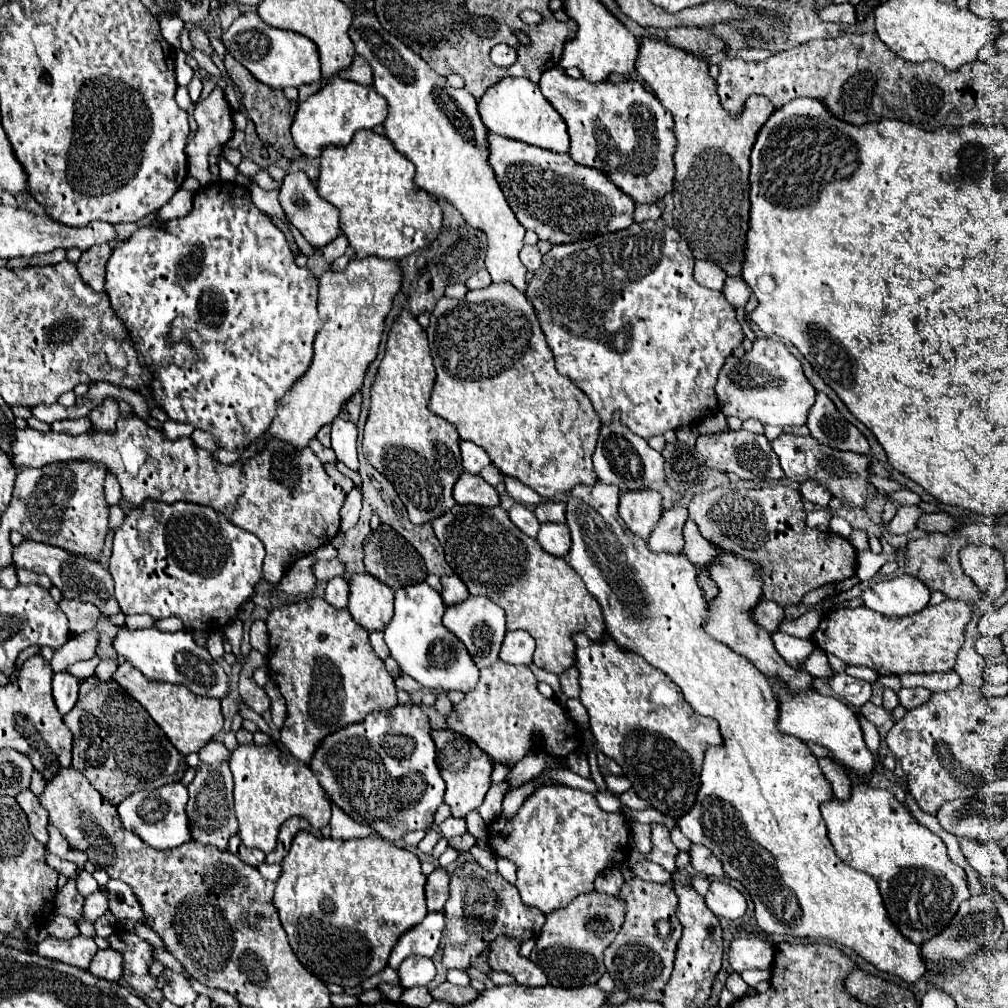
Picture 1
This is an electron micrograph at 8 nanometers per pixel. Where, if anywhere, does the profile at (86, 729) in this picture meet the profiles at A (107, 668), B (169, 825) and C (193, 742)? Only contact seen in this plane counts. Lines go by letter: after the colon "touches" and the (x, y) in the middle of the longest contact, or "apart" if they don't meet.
A: touches (102, 679)
B: touches (146, 790)
C: touches (150, 716)

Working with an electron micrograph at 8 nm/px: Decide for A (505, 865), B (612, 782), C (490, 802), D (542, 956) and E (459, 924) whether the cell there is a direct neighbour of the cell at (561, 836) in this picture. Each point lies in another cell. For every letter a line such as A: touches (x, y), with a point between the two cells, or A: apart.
A: touches (512, 862)
B: apart
C: touches (495, 820)
D: touches (570, 901)
E: touches (528, 904)

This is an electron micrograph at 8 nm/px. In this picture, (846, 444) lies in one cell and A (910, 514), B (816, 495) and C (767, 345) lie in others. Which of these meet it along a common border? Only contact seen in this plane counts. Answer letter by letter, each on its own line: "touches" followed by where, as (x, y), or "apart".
A: apart
B: apart
C: touches (811, 408)

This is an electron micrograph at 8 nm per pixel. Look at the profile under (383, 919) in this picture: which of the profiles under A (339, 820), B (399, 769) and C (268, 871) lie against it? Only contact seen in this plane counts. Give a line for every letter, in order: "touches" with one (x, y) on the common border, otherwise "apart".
A: touches (353, 838)
B: touches (384, 837)
C: touches (279, 874)

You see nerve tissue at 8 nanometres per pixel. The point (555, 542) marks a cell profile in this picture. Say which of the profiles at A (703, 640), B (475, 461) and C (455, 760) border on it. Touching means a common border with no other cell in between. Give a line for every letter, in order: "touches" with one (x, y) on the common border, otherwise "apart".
A: touches (569, 539)
B: apart
C: apart

